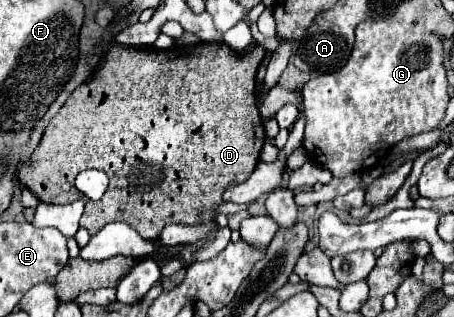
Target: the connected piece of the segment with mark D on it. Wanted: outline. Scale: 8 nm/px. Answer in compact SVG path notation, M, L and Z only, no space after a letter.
M113 43L99 71L83 81L61 111L51 119L35 151L33 167L21 173L21 185L39 201L49 205L67 205L83 195L75 189L75 175L83 169L101 169L109 175L109 189L103 199L87 201L81 227L95 235L107 223L123 221L133 227L141 239L155 241L169 223L201 223L203 205L217 207L227 185L243 183L257 167L265 143L265 123L257 107L255 75L265 57L265 45L257 43L245 53L233 53L225 43L197 43L161 51L155 47L123 47Z

